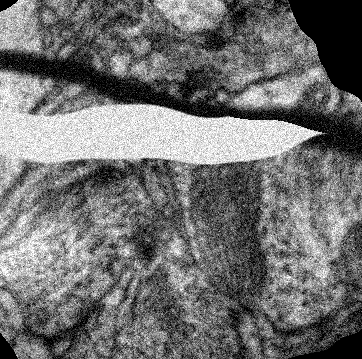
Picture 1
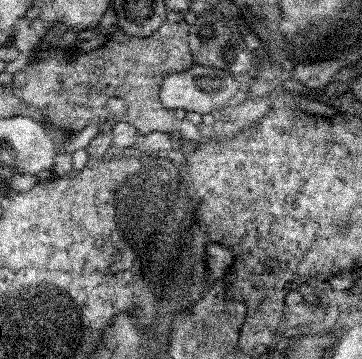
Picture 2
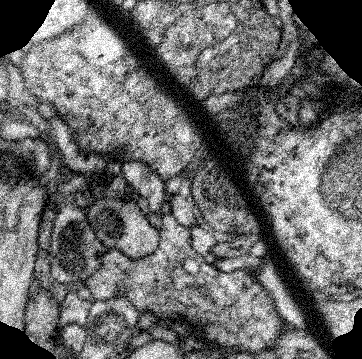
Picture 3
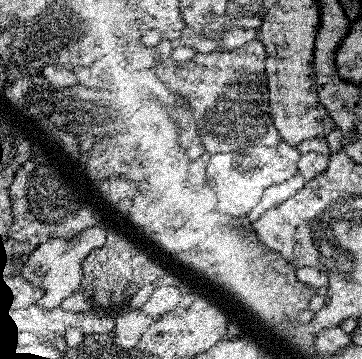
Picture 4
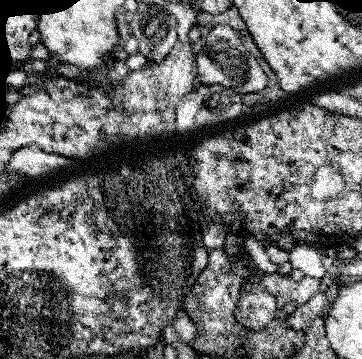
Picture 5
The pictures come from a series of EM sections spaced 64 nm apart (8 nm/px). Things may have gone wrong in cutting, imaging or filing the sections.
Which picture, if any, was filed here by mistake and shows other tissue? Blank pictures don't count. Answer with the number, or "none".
4

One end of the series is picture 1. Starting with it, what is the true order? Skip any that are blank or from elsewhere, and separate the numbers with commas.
1, 5, 3, 2

